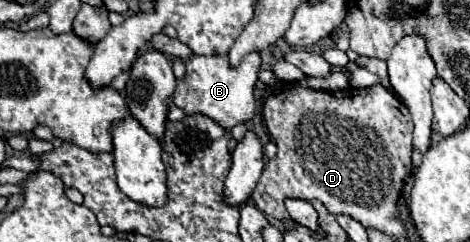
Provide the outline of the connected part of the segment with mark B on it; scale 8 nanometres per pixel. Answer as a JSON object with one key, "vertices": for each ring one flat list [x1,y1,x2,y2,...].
{"vertices":[[251,51,245,55,245,59,237,65,231,67,227,55,193,55,185,63,185,77,177,81,177,87,171,95,171,103,183,109,187,115,191,113,203,113,225,129,231,129,237,123,245,123,253,117,255,111,255,99,253,99,253,89,257,81,261,65,261,53]]}

